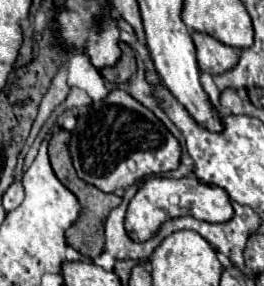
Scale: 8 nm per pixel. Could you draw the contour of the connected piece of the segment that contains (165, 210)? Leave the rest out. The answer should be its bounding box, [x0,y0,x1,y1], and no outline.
[125,174,233,242]

